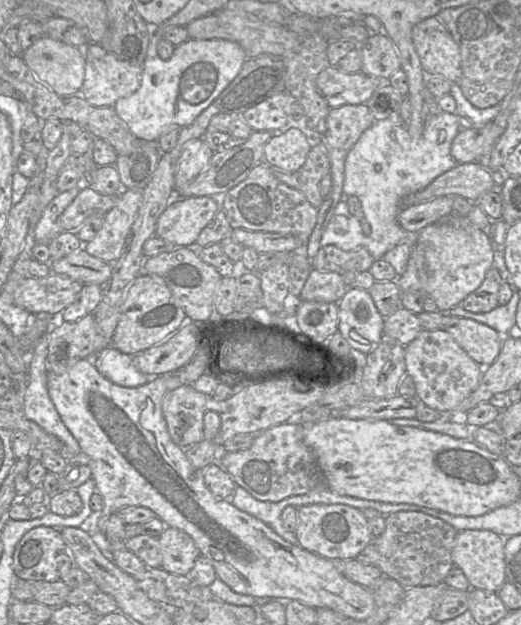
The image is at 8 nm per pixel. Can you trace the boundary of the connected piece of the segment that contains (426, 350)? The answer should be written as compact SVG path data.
M423 329L405 346L405 365L415 383L416 397L438 412L455 410L477 388L483 371L445 329Z

